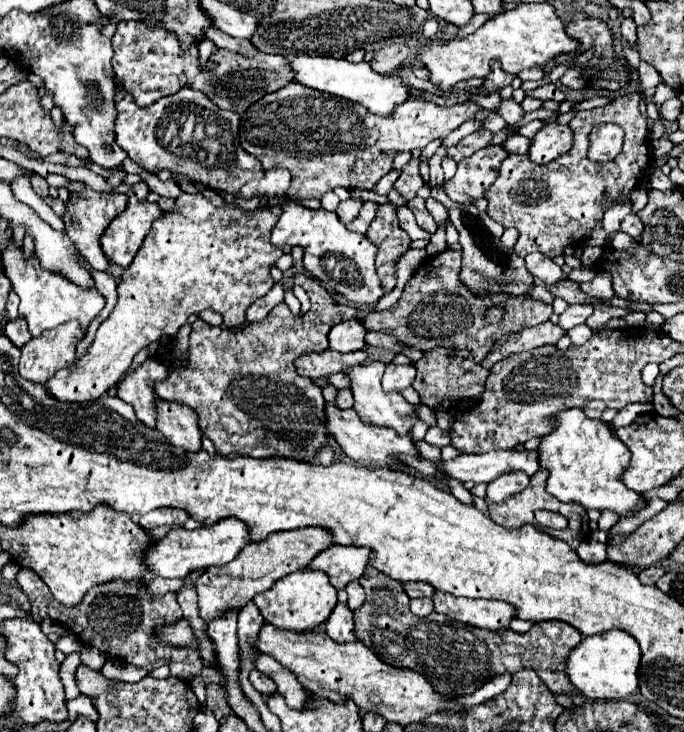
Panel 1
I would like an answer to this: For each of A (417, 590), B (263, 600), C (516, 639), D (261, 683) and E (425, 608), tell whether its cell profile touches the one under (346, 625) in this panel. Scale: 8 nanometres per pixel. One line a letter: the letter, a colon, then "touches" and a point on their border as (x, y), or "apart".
A: apart
B: touches (328, 614)
C: touches (353, 626)
D: apart
E: apart

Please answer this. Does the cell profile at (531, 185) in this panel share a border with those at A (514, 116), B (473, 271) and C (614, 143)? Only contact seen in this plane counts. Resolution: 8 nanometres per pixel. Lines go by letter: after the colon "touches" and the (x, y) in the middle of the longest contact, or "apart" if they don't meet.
A: apart
B: touches (495, 220)
C: touches (617, 153)

